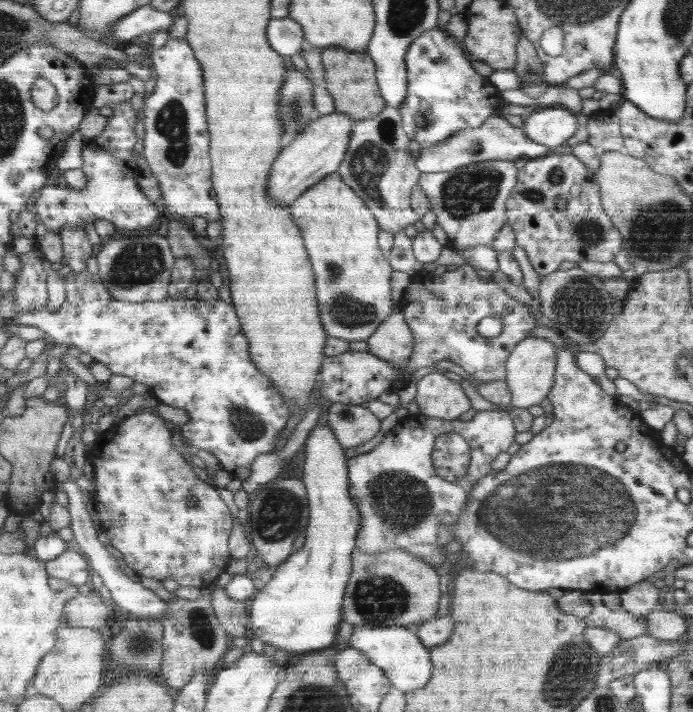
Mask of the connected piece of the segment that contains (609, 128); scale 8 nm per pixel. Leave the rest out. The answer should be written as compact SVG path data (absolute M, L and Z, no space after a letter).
M610 110L593 114L588 119L587 142L600 151L623 150L623 136L619 118Z

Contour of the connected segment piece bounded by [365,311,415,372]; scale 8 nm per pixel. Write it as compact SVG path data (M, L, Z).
M400 311L384 319L382 326L365 341L370 354L391 362L400 372L407 367L415 348L414 333Z

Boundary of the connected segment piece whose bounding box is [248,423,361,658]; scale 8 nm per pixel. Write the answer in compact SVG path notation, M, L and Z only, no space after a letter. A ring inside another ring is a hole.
M316 424L305 440L304 468L301 481L307 490L309 500L309 521L305 530L306 540L298 550L278 565L272 578L252 597L249 613L250 638L256 634L264 646L282 649L290 654L290 658L326 648L334 642L338 624L340 624L340 604L344 598L353 568L353 551L356 549L357 534L361 530L361 512L350 494L349 466L344 455L343 446L335 436L333 428L328 424Z

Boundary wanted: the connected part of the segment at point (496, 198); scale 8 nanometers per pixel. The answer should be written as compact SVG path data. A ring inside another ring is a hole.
M510 159L476 162L449 172L424 173L412 192L412 208L420 217L428 212L435 215L451 249L464 251L480 244L493 245L507 222L506 203L517 183L518 172Z

